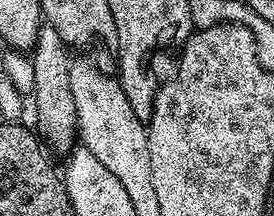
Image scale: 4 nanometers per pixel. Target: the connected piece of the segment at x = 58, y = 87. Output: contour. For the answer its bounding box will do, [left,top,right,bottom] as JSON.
[31,24,79,156]

